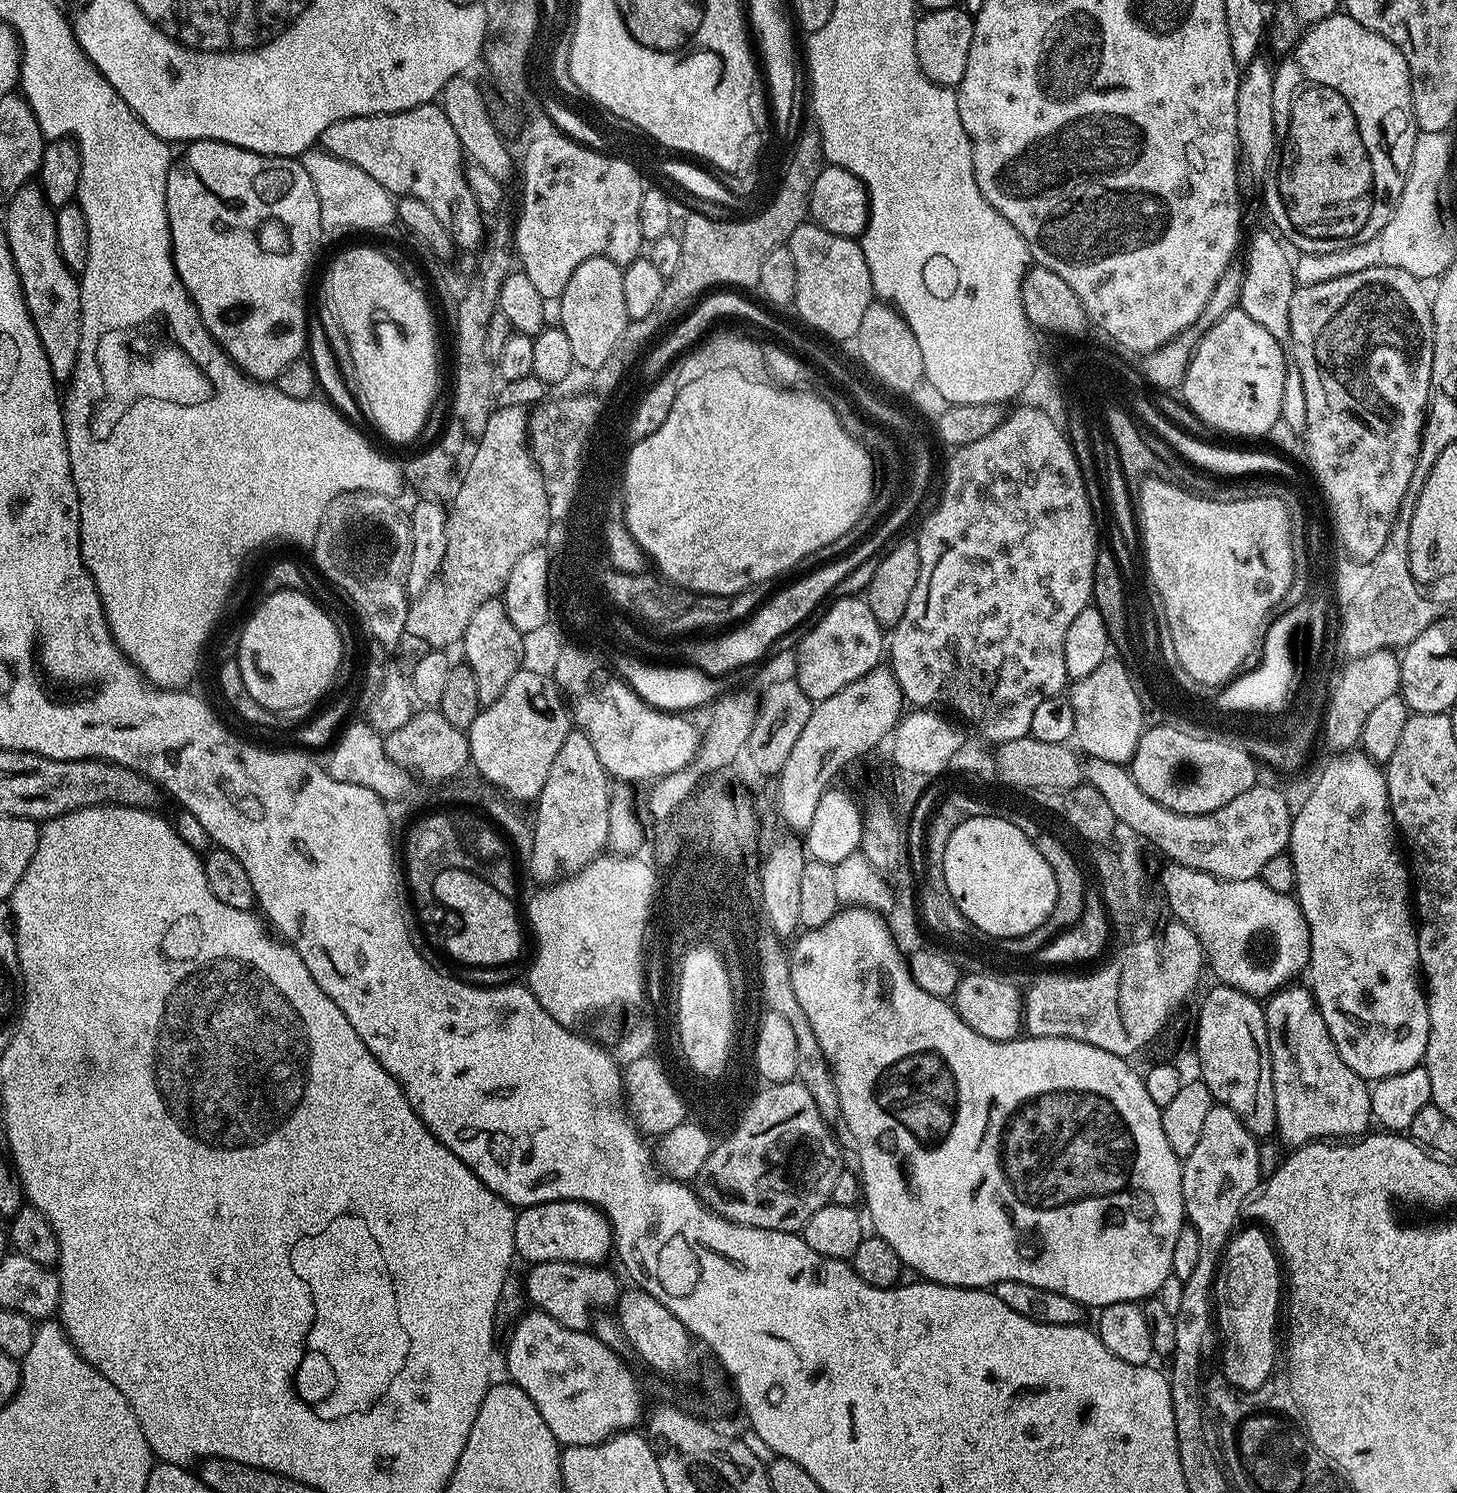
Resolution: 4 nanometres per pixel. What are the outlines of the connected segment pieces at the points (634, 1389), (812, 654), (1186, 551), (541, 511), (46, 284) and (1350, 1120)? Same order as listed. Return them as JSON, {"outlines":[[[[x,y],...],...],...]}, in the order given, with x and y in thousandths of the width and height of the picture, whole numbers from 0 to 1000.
{"outlines":[[[[370,877],[358,881],[351,891],[351,896],[349,898],[349,906],[346,908],[349,919],[351,921],[349,922],[351,926],[358,930],[367,939],[367,942],[369,942],[372,952],[377,955],[377,960],[380,960],[385,969],[412,967],[422,960],[436,957],[439,951],[440,953],[443,942],[442,943],[442,935],[439,933],[439,927],[437,925],[436,920],[431,917],[429,909],[412,896],[411,898],[406,895],[406,891],[392,892],[380,885],[377,880]]],[[[590,399],[577,399],[565,408],[563,416],[555,423],[549,426],[549,432],[546,432],[546,457],[550,459],[558,470],[562,470],[581,462],[583,457],[589,457],[592,451],[605,447],[608,439],[608,423],[600,414],[595,401]]],[[[789,317],[781,325],[781,330],[782,330],[781,351],[782,353],[782,351],[785,353],[784,366],[785,363],[785,370],[788,372],[788,386],[791,388],[794,398],[796,399],[795,405],[800,411],[800,417],[803,417],[803,427],[806,427],[806,438],[809,438],[811,447],[822,457],[828,457],[830,459],[840,459],[843,458],[840,453],[843,453],[843,450],[846,450],[846,447],[848,447],[848,445],[852,445],[860,439],[859,423],[862,423],[862,418],[865,418],[865,413],[868,413],[868,410],[870,410],[873,402],[879,401],[879,397],[881,397],[881,391],[886,392],[884,390],[884,378],[887,378],[887,375],[884,375],[883,350],[881,341],[877,341],[876,337],[872,336],[870,332],[858,332],[844,336],[829,335],[821,330],[815,330],[813,327],[809,327],[804,321],[795,322],[795,319],[796,319]]],[[[356,272],[338,273],[323,315],[317,321],[314,332],[309,336],[306,350],[306,374],[303,374],[302,383],[295,392],[281,404],[278,424],[290,427],[290,430],[292,430],[296,435],[307,435],[312,431],[314,432],[318,428],[323,411],[325,411],[331,403],[345,397],[350,382],[353,382],[353,376],[356,376],[358,371],[374,364],[377,350],[376,330],[373,328],[373,320],[365,307],[362,296],[362,279]]],[[[22,122],[16,123],[5,137],[1,151],[4,154],[4,162],[12,181],[23,221],[26,221],[29,234],[32,234],[32,240],[38,255],[49,255],[55,231],[55,188],[53,183],[49,182],[45,175],[43,175],[38,141],[30,132],[30,125]]],[[[879,661],[868,672],[878,766],[888,770],[909,762],[933,762],[942,752],[940,727],[921,711],[900,664],[887,661]]]]}

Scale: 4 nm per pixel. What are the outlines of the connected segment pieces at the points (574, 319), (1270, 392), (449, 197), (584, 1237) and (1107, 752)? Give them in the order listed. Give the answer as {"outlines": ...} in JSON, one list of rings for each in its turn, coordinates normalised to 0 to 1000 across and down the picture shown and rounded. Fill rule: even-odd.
{"outlines":[[[[408,171],[402,173],[394,184],[391,184],[391,189],[388,189],[388,194],[384,198],[384,214],[383,218],[388,221],[388,226],[391,229],[391,235],[394,237],[397,246],[408,248],[419,240],[421,232],[424,232],[424,226],[427,226],[427,221],[430,221],[432,214],[430,210],[430,202],[427,198],[426,177],[419,175],[419,173]]],[[[849,205],[838,214],[833,215],[822,227],[818,242],[813,251],[811,267],[820,279],[825,280],[825,283],[835,287],[835,290],[868,293],[875,284],[879,283],[880,259],[883,256],[884,247],[882,234],[874,226],[874,224],[866,221],[866,218],[863,218],[858,210]]],[[[301,69],[288,70],[286,72],[282,72],[278,75],[268,75],[268,76],[262,76],[261,78],[244,78],[243,79],[233,80],[232,82],[229,82],[229,84],[224,84],[224,87],[221,87],[218,96],[222,101],[229,103],[232,106],[235,106],[237,109],[246,111],[246,114],[251,114],[251,117],[254,117],[254,119],[257,119],[257,122],[259,122],[259,125],[262,125],[266,129],[268,129],[270,132],[281,131],[283,133],[287,133],[287,135],[292,135],[292,138],[295,138],[296,143],[301,145],[301,149],[303,149],[303,151],[307,154],[308,158],[310,159],[310,163],[314,167],[326,166],[327,167],[330,165],[331,161],[334,158],[334,150],[331,147],[329,138],[327,137],[325,130],[323,129],[323,125],[321,124],[318,100],[316,98],[314,90],[312,90],[312,84],[309,84],[309,79],[306,79],[305,73],[302,72]]],[[[378,804],[358,808],[353,821],[353,832],[354,841],[365,847],[371,847],[375,844],[392,844],[394,847],[409,848],[415,845],[417,839],[419,841],[421,836],[419,818],[407,806],[402,806],[400,804]]],[[[768,441],[758,442],[754,449],[735,459],[734,468],[737,473],[737,496],[741,503],[747,504],[744,505],[749,508],[774,512],[787,490],[787,486],[781,465],[771,443]]]]}

